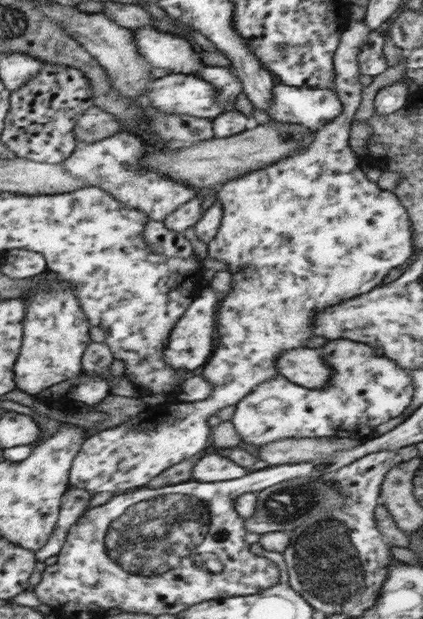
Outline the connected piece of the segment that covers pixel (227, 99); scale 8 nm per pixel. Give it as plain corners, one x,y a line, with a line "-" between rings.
206,66
197,76
219,88
219,103
234,103
237,96
244,92
241,79
233,68

